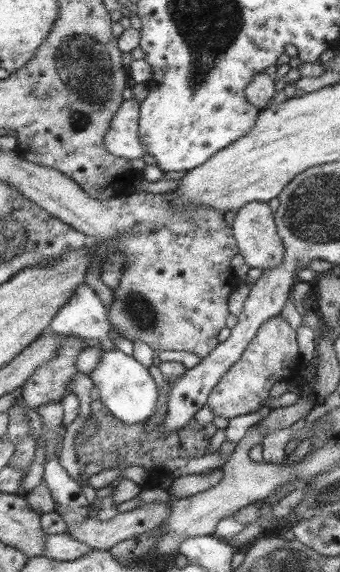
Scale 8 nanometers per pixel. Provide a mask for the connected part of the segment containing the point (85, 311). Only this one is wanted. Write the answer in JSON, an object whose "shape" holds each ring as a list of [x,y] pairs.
{"shape":[[[83,283],[59,310],[48,330],[67,336],[97,339],[102,351],[116,350],[114,342],[109,338],[112,328],[107,310],[107,305],[103,303],[98,292]]]}

